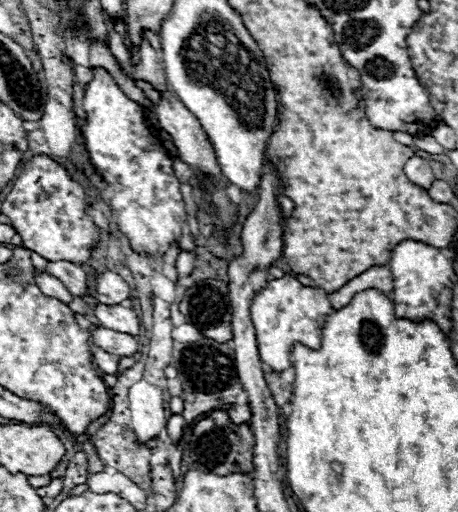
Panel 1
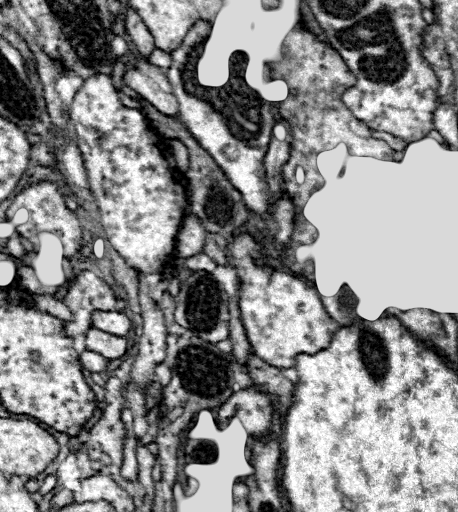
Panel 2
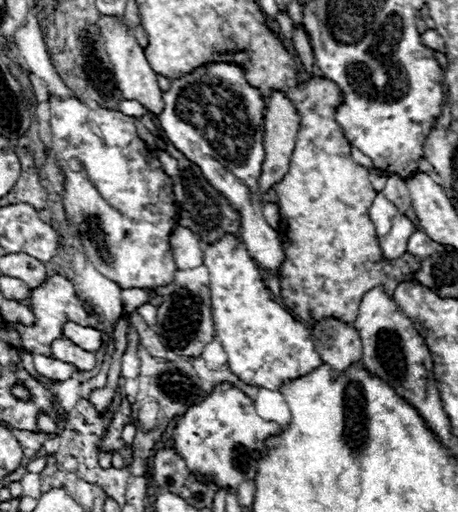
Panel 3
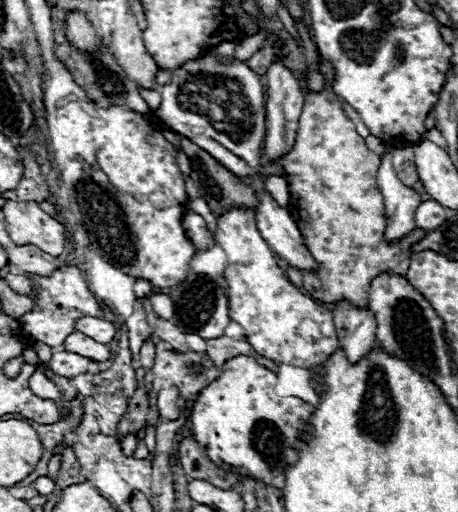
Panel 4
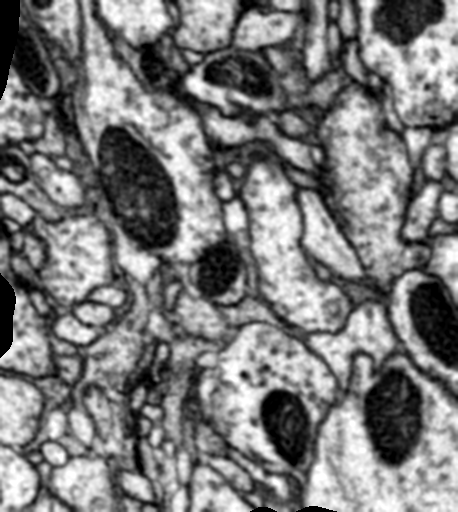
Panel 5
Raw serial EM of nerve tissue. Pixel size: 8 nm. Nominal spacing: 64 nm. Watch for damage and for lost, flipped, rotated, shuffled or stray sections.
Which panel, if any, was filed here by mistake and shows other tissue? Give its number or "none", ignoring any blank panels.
none

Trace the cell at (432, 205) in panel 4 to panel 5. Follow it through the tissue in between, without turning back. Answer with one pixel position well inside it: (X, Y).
(452, 206)

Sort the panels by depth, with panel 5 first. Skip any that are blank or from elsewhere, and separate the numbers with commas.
5, 4, 3, 2, 1

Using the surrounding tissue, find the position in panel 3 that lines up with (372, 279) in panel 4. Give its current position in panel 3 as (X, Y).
(356, 307)

